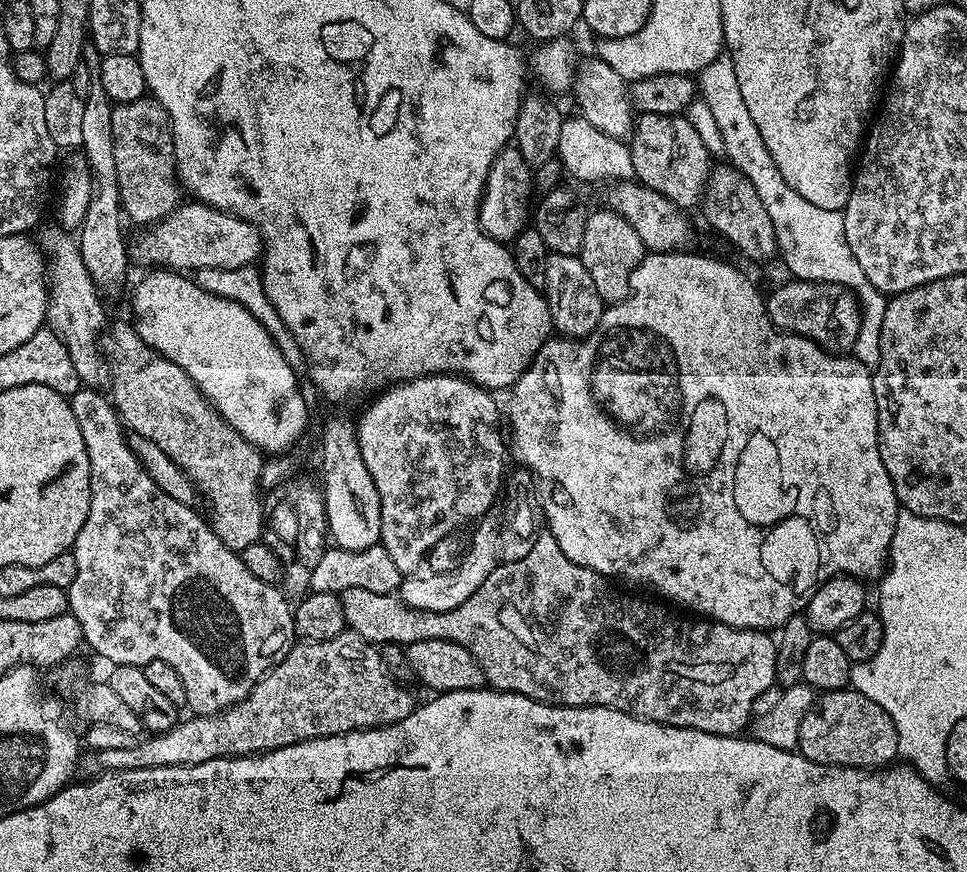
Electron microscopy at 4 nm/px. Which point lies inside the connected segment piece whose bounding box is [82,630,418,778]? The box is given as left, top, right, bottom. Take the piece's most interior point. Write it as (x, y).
(331, 687)

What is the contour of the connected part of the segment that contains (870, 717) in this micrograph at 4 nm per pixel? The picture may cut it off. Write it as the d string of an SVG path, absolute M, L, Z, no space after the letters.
M851 686L823 693L812 708L806 710L796 748L810 762L869 770L891 765L900 754L898 730L894 722L890 722L890 714L886 714L878 702L870 702L866 694L858 694Z

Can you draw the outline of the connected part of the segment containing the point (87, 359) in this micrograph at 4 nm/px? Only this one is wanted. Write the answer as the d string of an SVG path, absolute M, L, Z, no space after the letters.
M59 226L43 228L39 229L41 232L40 236L38 235L38 244L48 255L46 280L50 287L46 324L64 340L64 345L74 362L74 370L78 370L81 385L92 386L100 376L100 368L102 372L102 348L98 341L101 339L105 324L104 308L100 305L98 296L100 294L86 270L86 262L82 262L79 243L73 237L71 240L68 237L71 235Z

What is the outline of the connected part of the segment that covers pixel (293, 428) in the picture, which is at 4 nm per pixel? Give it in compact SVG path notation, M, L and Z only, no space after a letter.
M148 270L145 272L148 273L137 282L136 289L132 292L132 317L130 317L130 323L135 328L138 338L142 338L142 342L146 342L146 346L150 346L158 355L166 357L170 362L174 362L174 366L182 366L182 370L186 370L186 374L190 374L190 378L198 386L198 390L202 390L204 397L212 403L214 410L218 410L218 414L222 414L222 418L226 423L234 426L234 430L238 430L238 434L242 434L242 438L246 438L246 442L250 442L264 454L287 453L293 447L291 444L303 434L304 427L308 424L308 404L304 401L303 394L300 393L299 382L296 381L297 369L292 368L286 362L286 358L278 350L276 343L272 341L272 336L258 322L258 318L254 318L248 310L238 306L233 300L227 300L202 290L202 286L198 286L195 279L175 270Z

